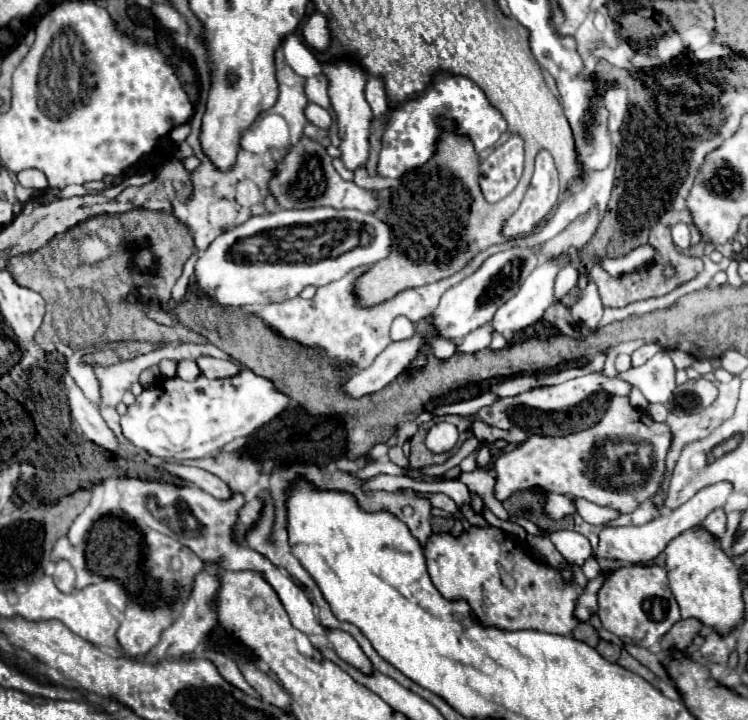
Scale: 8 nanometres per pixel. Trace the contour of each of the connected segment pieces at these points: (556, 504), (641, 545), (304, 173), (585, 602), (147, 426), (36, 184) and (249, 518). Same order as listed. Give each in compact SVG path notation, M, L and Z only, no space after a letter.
M544 490L544 514L548 518L559 520L566 514L574 514L574 512L576 512L576 508L570 498L566 498L562 494L554 494L550 490Z
M718 482L718 484L702 488L686 504L678 506L676 510L670 510L668 514L662 514L662 516L654 518L652 522L648 522L644 526L628 526L628 528L618 528L618 530L612 528L612 526L606 526L600 532L600 544L594 552L594 556L614 558L614 560L622 560L622 562L628 562L628 564L648 564L666 548L666 544L672 538L676 538L678 534L682 534L684 530L688 530L692 526L698 526L712 510L724 508L730 494L732 494L732 484L730 482Z
M302 136L302 140L286 154L278 166L278 174L270 182L270 192L276 196L282 208L312 208L312 206L332 206L336 210L356 208L360 212L376 212L380 208L380 198L366 188L346 182L332 166L332 158L326 148Z
M600 574L598 578L590 580L586 590L580 592L580 600L578 600L578 608L576 608L576 618L580 622L586 622L590 618L592 612L596 612L596 590L600 590L600 582L604 582L608 574Z
M242 368L236 376L216 380L208 380L206 376L198 376L194 382L168 378L146 388L136 402L128 406L128 414L122 416L122 432L140 452L180 462L208 456L234 438L252 434L284 412L288 402L290 396L250 368Z
M26 168L26 170L20 170L18 172L18 180L22 186L26 188L34 188L38 192L44 192L48 188L48 180L44 176L44 172L36 170L36 168Z
M254 498L254 500L246 502L246 504L244 504L244 508L242 508L242 510L240 510L240 514L238 514L236 536L238 536L238 538L244 538L244 530L248 530L248 526L250 526L252 522L256 522L256 520L258 520L258 516L260 516L260 500L258 500L258 498Z

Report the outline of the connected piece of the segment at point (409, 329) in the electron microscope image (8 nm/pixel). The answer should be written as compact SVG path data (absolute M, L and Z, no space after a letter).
M398 316L394 322L392 322L392 330L390 330L390 336L392 340L406 340L414 334L414 324L406 318L406 316Z

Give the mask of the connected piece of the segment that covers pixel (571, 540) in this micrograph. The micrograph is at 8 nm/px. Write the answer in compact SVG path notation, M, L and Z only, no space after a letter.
M558 530L558 532L552 532L550 534L550 540L556 546L556 550L570 564L582 566L592 556L592 546L590 546L588 538L582 536L580 532L574 532L574 530Z

